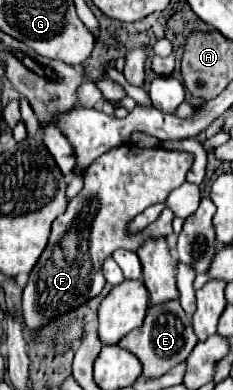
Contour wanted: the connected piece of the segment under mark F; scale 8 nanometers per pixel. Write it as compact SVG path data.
M131 142L99 156L95 164L85 170L83 190L69 200L65 214L53 222L49 244L33 266L23 290L23 322L31 336L37 336L37 332L57 316L101 294L105 286L101 266L117 248L137 250L145 238L173 234L171 220L175 216L171 210L163 210L143 232L129 234L127 226L145 208L165 202L169 192L185 182L191 164L191 154L163 148L139 148Z

